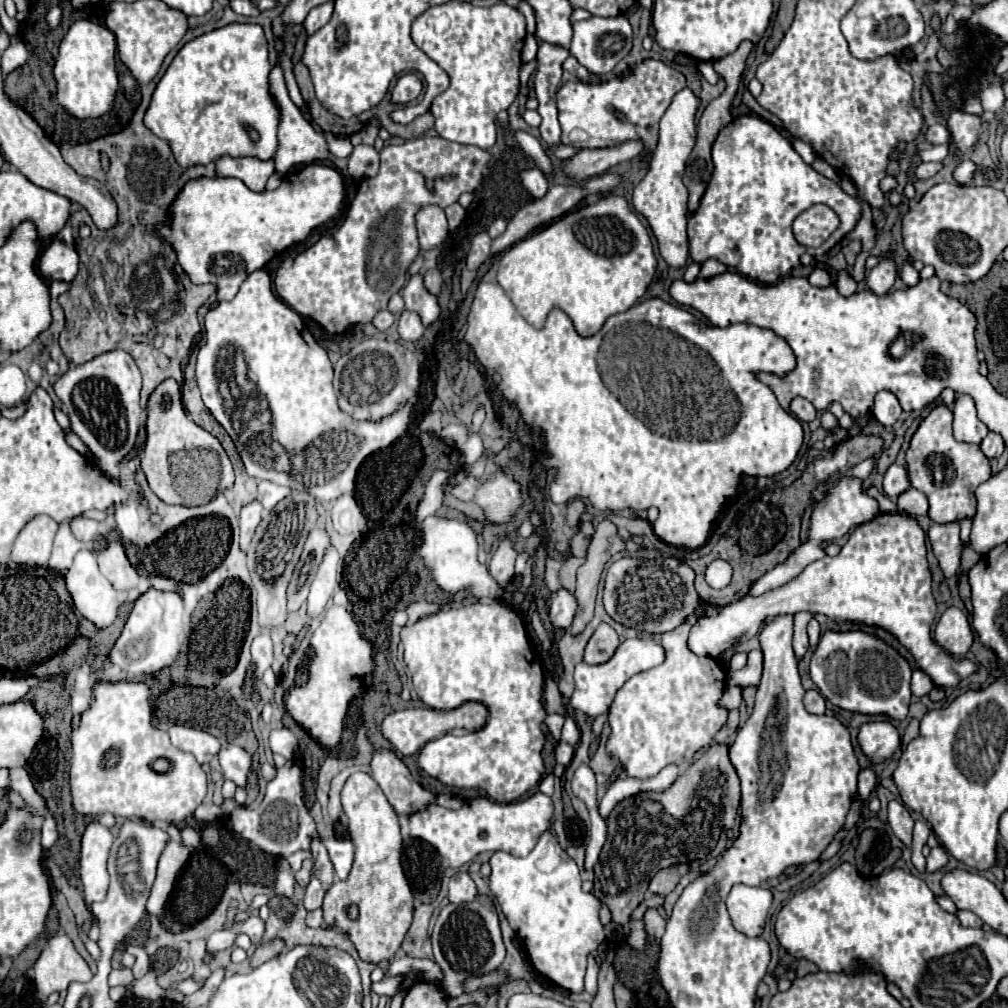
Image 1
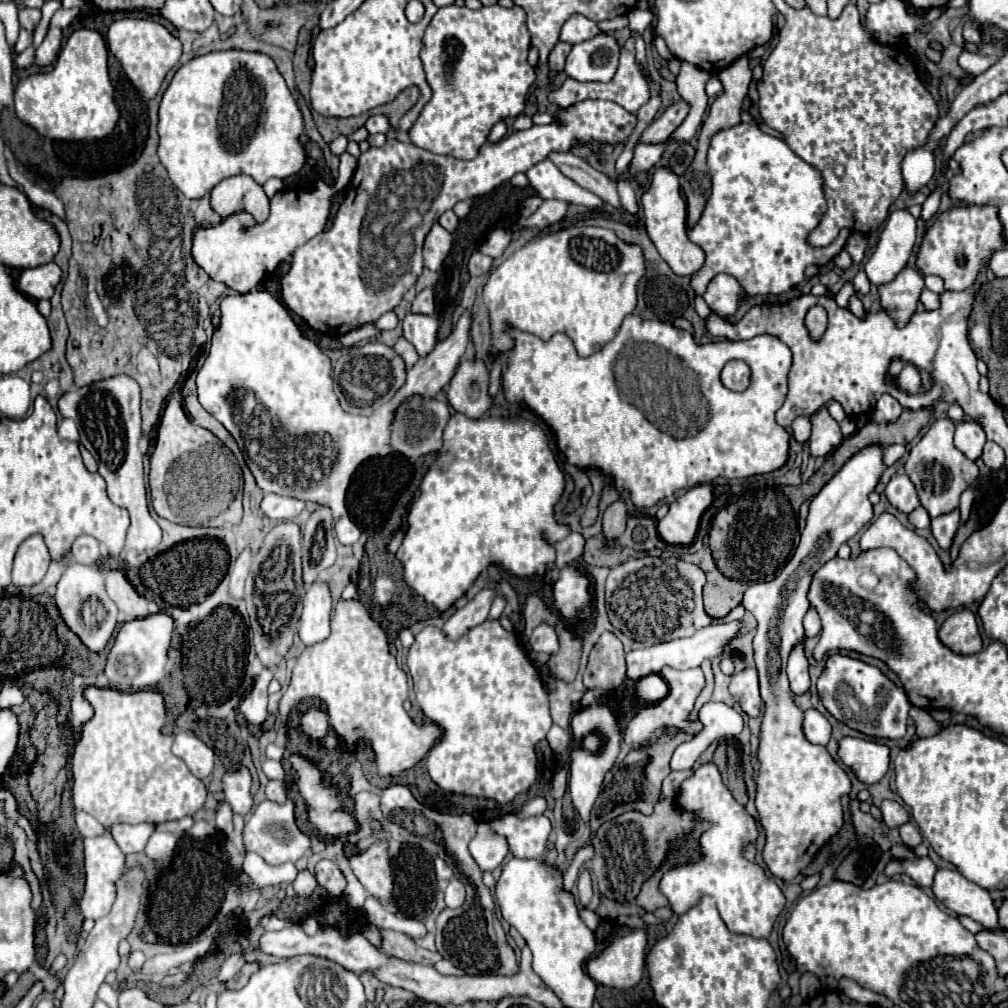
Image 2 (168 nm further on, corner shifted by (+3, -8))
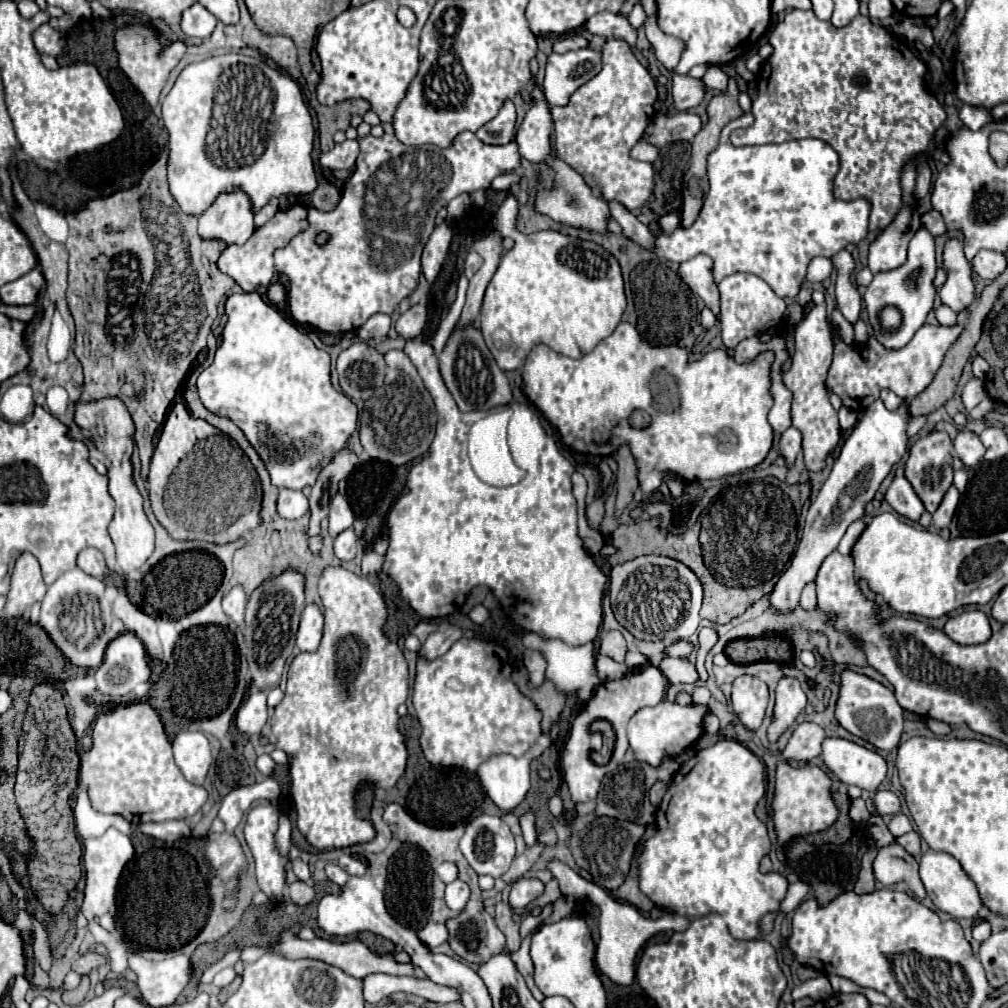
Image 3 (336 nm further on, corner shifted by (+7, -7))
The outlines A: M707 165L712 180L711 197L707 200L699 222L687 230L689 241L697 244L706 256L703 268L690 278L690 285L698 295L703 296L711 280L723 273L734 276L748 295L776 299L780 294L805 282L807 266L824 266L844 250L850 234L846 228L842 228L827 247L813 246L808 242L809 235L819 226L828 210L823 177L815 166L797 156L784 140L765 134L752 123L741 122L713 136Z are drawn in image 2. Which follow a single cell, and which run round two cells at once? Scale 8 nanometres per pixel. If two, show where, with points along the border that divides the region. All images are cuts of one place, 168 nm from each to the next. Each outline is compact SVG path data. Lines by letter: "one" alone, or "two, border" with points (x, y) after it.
A: one

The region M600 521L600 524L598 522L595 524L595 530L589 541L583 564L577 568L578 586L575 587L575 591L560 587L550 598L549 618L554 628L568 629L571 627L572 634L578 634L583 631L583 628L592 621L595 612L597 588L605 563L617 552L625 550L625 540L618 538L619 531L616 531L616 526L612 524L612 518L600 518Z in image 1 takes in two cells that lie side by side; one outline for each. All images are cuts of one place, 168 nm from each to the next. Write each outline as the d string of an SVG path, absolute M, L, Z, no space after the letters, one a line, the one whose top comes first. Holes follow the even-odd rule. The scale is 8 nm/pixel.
M600 518L600 521L600 524L595 524L583 564L577 568L578 586L575 587L575 596L578 608L571 625L572 634L582 632L592 621L603 567L614 554L625 550L625 540L618 538L619 531L612 524L612 518Z
M564 587L558 588L552 594L549 606L549 618L554 628L568 629L571 627L578 608L575 591L567 590Z

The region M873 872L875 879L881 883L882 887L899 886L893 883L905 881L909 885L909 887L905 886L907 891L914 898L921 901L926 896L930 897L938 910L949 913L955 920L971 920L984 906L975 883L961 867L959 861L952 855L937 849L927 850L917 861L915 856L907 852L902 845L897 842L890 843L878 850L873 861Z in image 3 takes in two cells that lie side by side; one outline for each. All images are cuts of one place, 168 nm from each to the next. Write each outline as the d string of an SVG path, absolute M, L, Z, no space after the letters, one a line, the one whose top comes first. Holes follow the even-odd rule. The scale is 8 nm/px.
M897 842L881 847L873 861L875 879L881 883L882 887L899 886L893 883L905 881L909 885L909 887L905 886L907 891L921 901L926 897L926 890L921 881L919 867L915 856Z
M929 849L922 855L919 862L919 874L925 886L926 896L930 897L935 907L943 913L949 913L955 920L971 920L979 914L984 906L979 891L967 875L959 861L948 853L937 849Z

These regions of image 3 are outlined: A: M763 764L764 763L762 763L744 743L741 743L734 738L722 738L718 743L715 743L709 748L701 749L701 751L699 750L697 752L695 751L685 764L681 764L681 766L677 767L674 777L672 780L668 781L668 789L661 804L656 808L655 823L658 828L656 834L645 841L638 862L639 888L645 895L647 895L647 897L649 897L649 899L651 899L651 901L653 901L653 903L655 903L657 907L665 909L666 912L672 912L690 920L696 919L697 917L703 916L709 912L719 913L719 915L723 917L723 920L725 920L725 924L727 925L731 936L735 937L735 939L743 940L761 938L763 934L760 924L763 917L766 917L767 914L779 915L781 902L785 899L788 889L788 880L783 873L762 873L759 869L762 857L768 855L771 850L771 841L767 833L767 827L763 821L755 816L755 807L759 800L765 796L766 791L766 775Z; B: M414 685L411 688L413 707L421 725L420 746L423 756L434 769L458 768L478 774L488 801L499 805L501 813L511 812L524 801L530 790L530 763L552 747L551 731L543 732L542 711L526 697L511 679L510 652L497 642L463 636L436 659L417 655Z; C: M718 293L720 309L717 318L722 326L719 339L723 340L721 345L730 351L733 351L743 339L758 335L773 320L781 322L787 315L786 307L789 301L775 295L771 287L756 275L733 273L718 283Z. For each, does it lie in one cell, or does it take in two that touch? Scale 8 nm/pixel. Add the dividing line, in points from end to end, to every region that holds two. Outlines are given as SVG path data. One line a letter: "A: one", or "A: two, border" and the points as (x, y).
A: one
B: two, border (544, 732), (520, 757), (507, 753), (491, 756), (478, 768), (478, 773)
C: one

